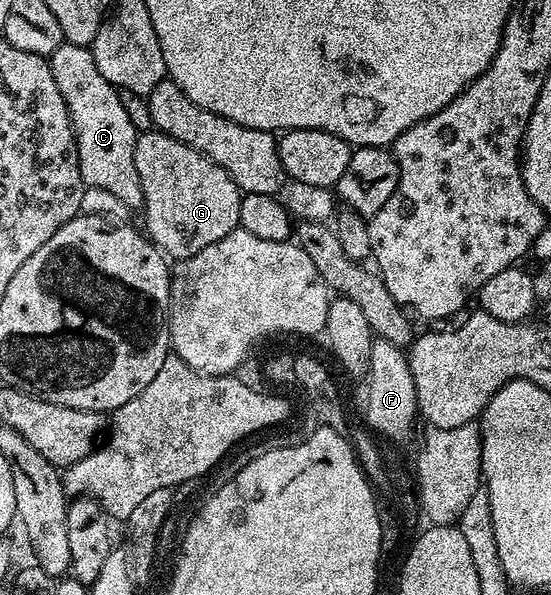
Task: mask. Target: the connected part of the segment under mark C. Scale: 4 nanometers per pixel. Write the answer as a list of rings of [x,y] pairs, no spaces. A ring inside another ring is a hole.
[[[63,42],[48,58],[52,79],[64,98],[68,118],[74,131],[78,147],[80,178],[85,187],[100,186],[116,194],[132,210],[141,209],[142,187],[140,174],[136,174],[134,151],[140,133],[132,126],[124,111],[124,102],[118,97],[119,89],[113,88],[96,67],[93,51],[87,46],[76,46]]]

